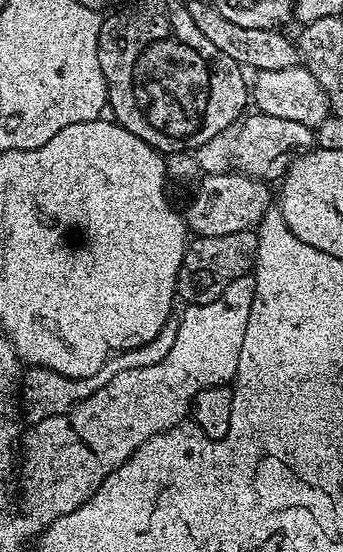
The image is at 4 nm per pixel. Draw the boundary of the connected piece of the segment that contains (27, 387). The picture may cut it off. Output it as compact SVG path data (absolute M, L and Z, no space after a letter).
M172 316L161 328L161 332L157 332L157 336L153 336L153 340L149 340L149 344L141 344L141 348L125 350L122 354L112 354L105 364L101 364L101 368L93 376L70 378L61 376L61 372L53 372L44 366L24 369L21 374L21 385L17 391L18 397L21 399L22 417L28 418L26 421L31 424L49 420L49 416L69 412L77 404L81 404L81 400L93 396L93 392L97 392L97 388L105 388L105 384L109 384L109 380L113 380L113 376L117 376L117 372L125 372L133 368L149 368L153 364L161 364L161 360L165 360L166 354L173 348L173 339L177 336L178 327L178 317Z

